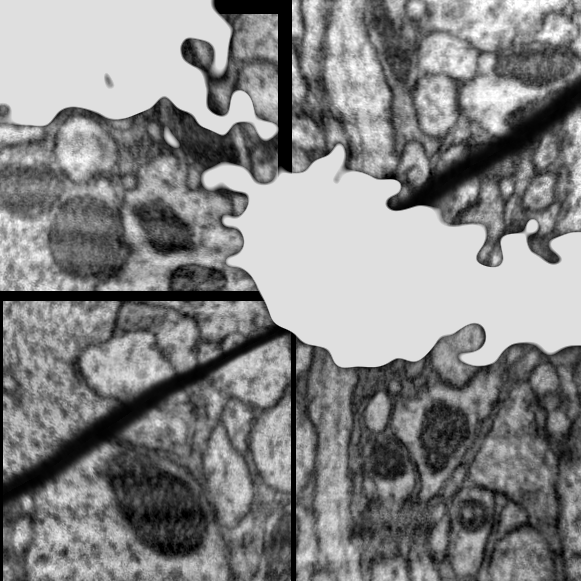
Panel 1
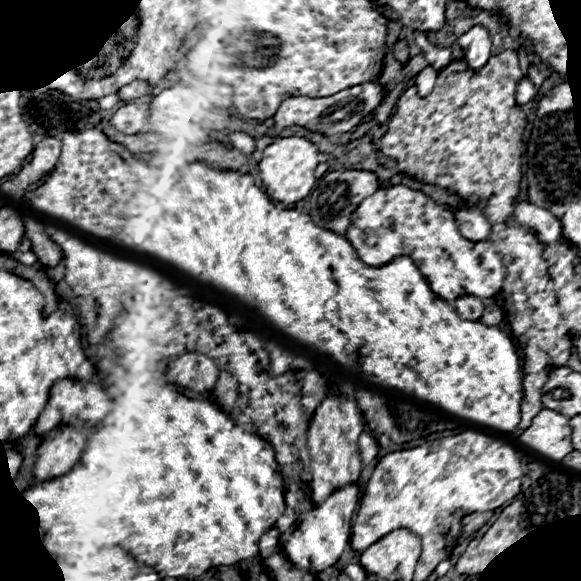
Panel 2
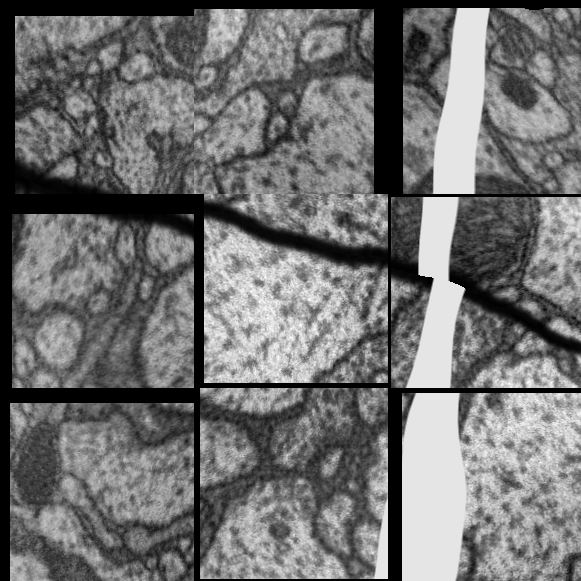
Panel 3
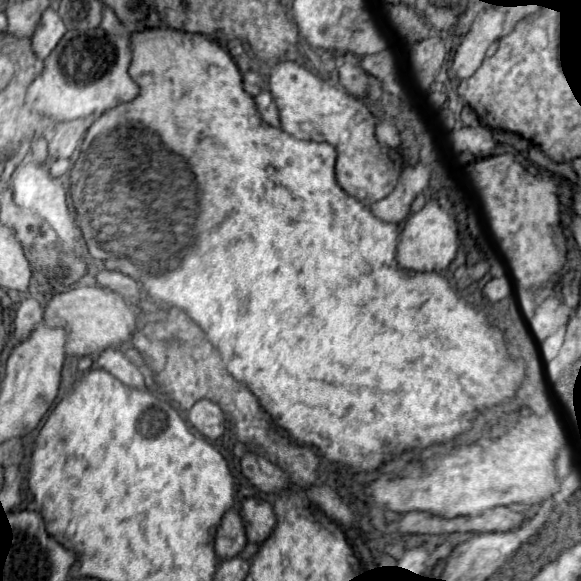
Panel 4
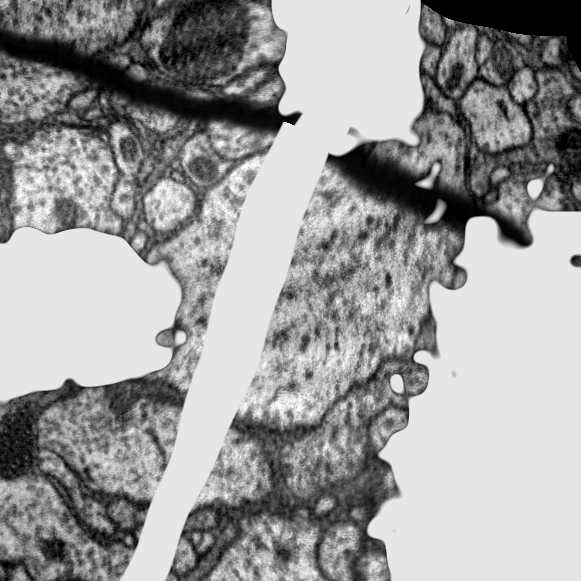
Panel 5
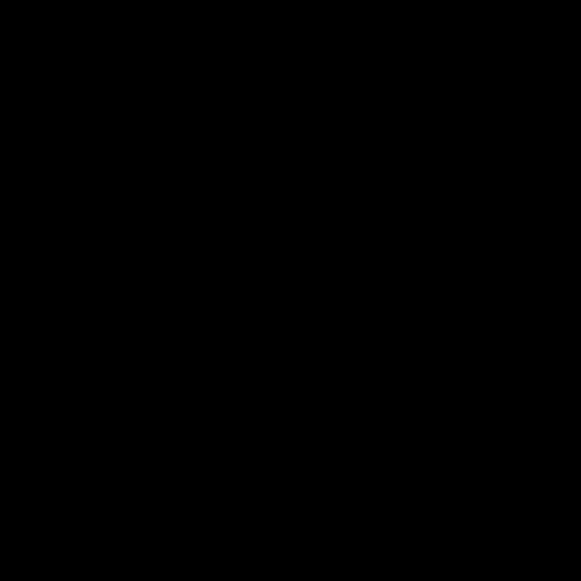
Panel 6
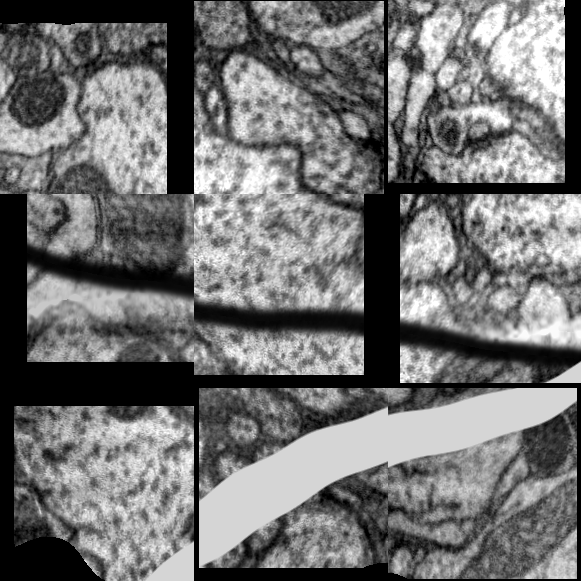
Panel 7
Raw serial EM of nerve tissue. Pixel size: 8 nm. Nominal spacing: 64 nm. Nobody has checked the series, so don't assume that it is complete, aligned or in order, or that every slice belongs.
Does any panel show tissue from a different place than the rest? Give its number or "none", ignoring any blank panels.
1

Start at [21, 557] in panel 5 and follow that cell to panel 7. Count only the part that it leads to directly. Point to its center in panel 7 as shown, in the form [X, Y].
[542, 546]

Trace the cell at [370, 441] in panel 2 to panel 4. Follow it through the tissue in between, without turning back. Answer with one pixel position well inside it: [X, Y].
[113, 280]

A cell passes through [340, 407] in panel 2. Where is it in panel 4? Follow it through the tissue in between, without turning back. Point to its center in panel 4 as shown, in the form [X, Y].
[91, 318]

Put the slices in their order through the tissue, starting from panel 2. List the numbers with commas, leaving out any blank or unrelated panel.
2, 5, 3, 7, 4

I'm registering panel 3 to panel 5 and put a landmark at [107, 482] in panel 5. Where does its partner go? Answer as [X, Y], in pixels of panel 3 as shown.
[128, 504]

